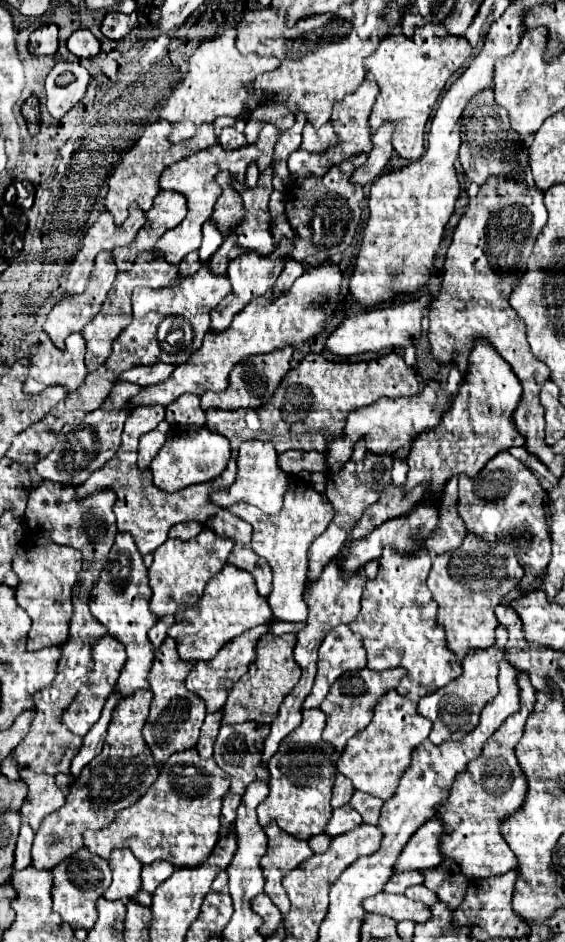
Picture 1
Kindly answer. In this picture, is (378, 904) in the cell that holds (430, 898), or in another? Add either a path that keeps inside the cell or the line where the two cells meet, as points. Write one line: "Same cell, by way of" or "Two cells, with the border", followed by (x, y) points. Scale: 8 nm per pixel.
Two cells, with the border (404, 895), (407, 898), (410, 898), (411, 900), (422, 902), (423, 904), (425, 904), (425, 906), (430, 907)

